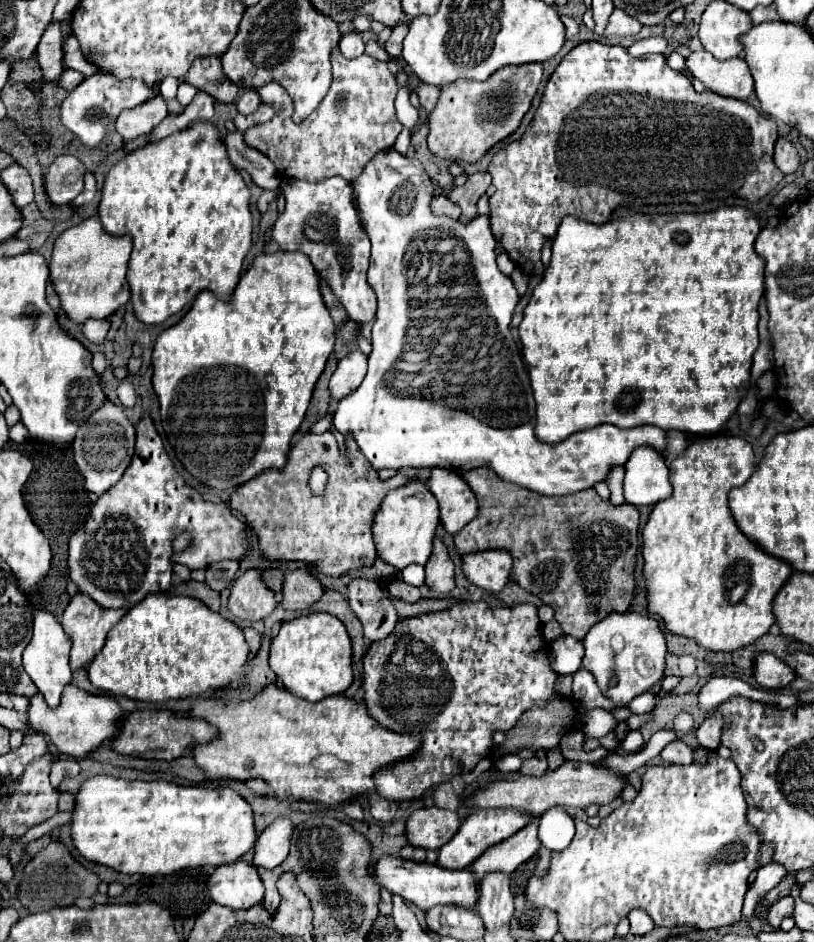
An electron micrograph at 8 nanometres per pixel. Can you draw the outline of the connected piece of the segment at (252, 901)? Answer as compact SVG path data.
M242 859L216 867L208 879L208 889L218 905L232 909L250 909L264 899L264 885L258 869Z

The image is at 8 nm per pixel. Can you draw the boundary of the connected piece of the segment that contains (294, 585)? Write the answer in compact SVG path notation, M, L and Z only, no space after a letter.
M294 569L284 575L282 595L286 611L302 611L322 597L322 585L308 569Z

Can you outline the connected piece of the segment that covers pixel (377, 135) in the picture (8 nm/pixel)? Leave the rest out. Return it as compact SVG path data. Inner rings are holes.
M338 47L332 49L330 59L334 75L332 85L312 115L298 125L290 119L294 103L290 95L286 95L286 89L278 83L266 83L258 89L262 103L274 105L278 115L274 115L268 123L254 125L244 131L244 141L248 147L264 153L282 177L322 181L332 175L340 175L346 181L354 181L362 173L366 161L370 161L378 151L390 149L402 131L402 123L396 119L394 109L398 85L388 65L370 55L346 59Z

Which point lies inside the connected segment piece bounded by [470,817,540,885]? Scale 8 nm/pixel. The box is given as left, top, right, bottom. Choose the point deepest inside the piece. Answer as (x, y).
(507, 855)

